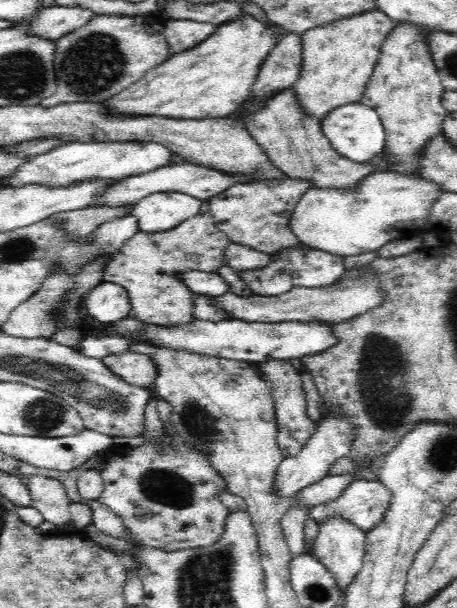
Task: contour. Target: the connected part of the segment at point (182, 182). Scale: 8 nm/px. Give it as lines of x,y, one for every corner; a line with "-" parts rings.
185,161
184,163
178,163
178,165
166,165
159,167
154,171
143,173
142,175
124,178
118,181
116,185
108,187
104,193
100,193
100,195
94,199
94,203
88,206
123,206
124,204
134,205
147,195
166,191
178,191
203,201
204,199
209,199
210,197
214,197
214,195
218,195
218,193
226,191
226,189
232,187
232,185
249,184
250,182
254,182
254,178
252,178
252,176
248,176
248,174
245,176
240,176
240,174
230,174
224,172
224,170
218,170
210,166

